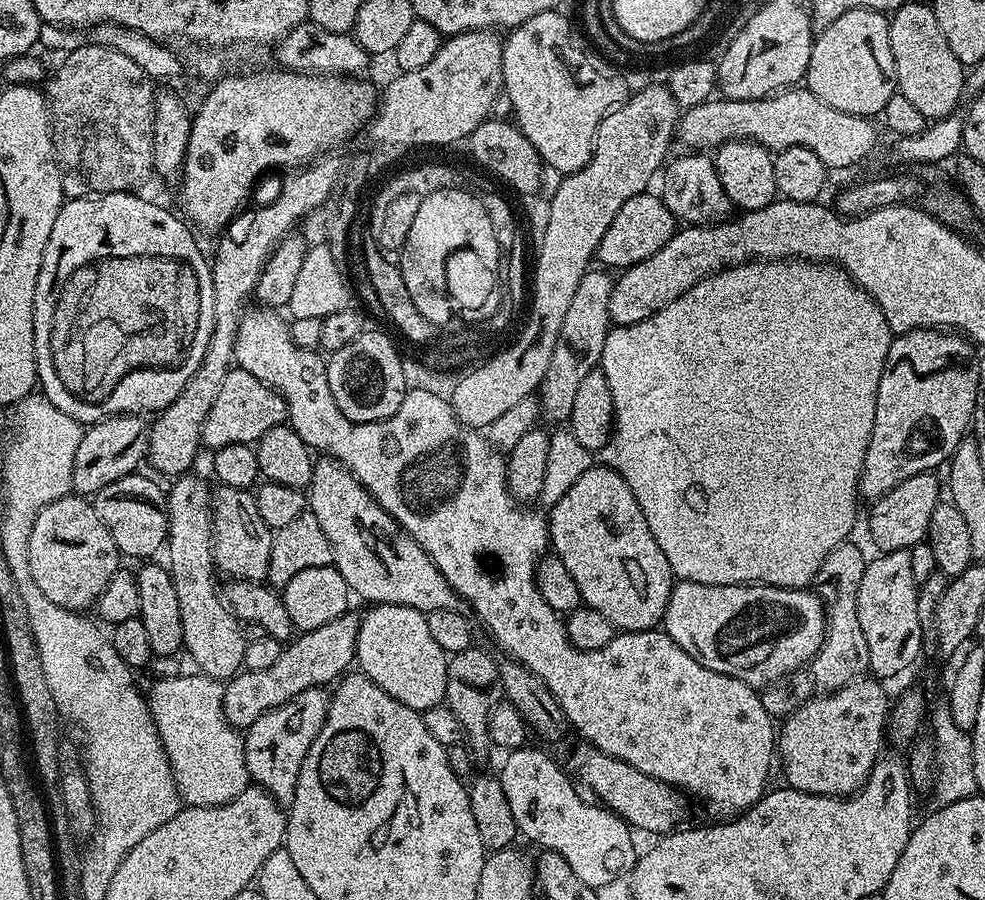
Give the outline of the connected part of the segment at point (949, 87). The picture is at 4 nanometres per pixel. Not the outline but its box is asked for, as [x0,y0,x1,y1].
[888,3,966,121]

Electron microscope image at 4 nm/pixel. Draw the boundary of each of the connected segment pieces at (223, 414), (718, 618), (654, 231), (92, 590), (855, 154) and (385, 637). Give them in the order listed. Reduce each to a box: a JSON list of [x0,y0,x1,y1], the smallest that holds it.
[[200,367,288,450],[662,580,824,690],[594,191,678,270],[30,494,122,613],[678,86,876,169],[355,604,449,713]]

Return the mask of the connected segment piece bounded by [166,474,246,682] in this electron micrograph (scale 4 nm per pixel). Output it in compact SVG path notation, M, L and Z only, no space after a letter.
M185 474L175 481L176 484L166 492L168 502L168 539L166 541L166 567L172 573L174 590L178 590L178 611L182 613L183 651L197 664L199 671L215 680L227 682L244 668L244 630L241 621L236 619L228 607L221 589L216 589L218 569L212 553L212 509L210 507L210 488L198 477Z

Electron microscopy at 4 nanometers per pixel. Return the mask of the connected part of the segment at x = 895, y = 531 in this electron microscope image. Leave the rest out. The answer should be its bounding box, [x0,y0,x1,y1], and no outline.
[868,472,942,552]

